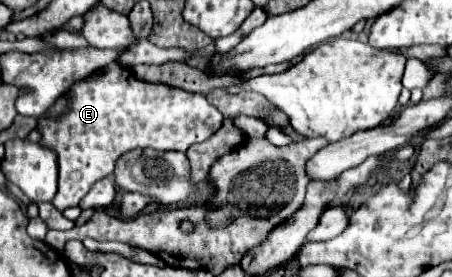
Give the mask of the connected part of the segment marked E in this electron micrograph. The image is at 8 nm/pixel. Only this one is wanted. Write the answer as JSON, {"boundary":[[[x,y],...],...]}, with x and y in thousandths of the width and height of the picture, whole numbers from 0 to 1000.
{"boundary":[[[252,224],[230,245],[226,267],[199,267],[186,289],[173,289],[150,332],[150,397],[133,419],[102,426],[93,419],[84,440],[84,477],[93,484],[88,527],[111,534],[128,563],[128,693],[115,736],[137,765],[155,744],[173,744],[173,729],[199,693],[208,657],[235,643],[252,614],[252,585],[274,549],[296,534],[350,534],[350,542],[398,542],[412,549],[425,520],[451,513],[465,498],[491,448],[496,419],[473,390],[451,339],[412,332],[398,318],[381,318],[367,303],[332,303],[288,267],[283,245]]]}

